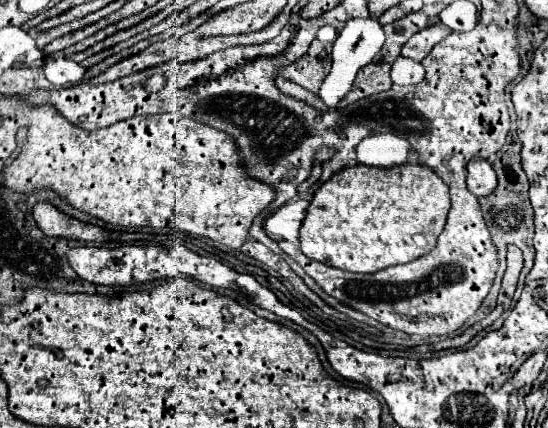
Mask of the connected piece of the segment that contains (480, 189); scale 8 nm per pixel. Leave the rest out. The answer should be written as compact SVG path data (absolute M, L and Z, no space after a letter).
M475 158L467 164L467 188L475 196L487 196L497 186L497 174L485 158Z

